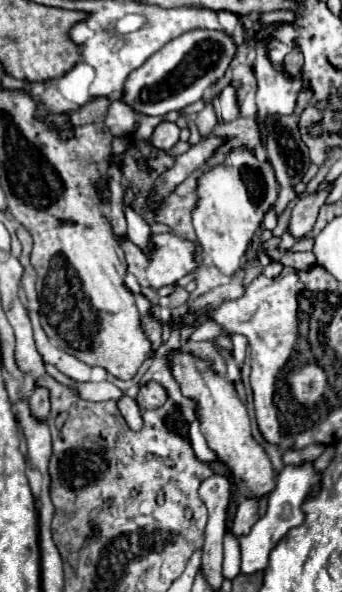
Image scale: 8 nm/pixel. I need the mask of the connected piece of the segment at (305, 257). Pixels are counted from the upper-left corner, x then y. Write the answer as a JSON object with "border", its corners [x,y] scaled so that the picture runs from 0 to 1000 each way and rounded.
{"border":[[[857,426],[839,432],[839,446],[868,453],[868,456],[904,456],[909,449],[921,449],[921,432],[909,426]]]}

